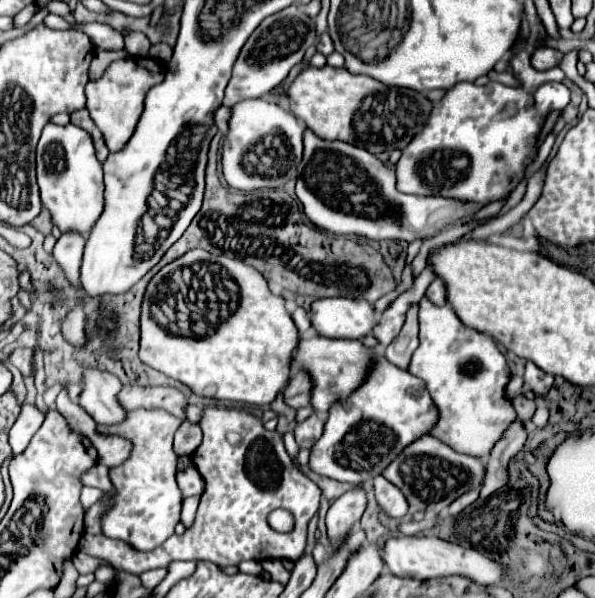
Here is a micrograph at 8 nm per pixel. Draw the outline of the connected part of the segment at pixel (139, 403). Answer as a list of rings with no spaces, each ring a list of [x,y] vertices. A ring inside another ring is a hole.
[[[122,387],[118,399],[128,411],[134,409],[164,409],[170,415],[186,421],[188,399],[176,387]]]

